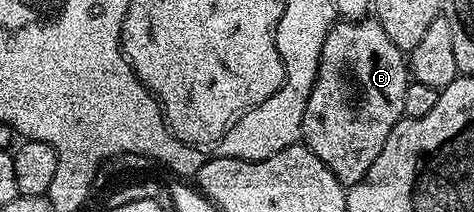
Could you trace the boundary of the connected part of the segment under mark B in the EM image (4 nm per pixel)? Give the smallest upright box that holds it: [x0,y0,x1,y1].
[302,19,409,187]

